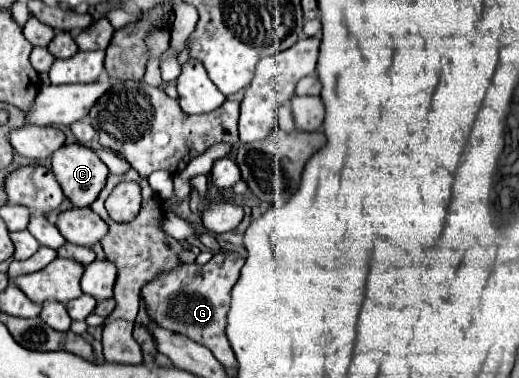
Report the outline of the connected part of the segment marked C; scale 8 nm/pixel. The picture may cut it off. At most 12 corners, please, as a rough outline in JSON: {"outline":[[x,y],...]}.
{"outline":[[81,144],[53,154],[53,174],[75,208],[91,206],[109,168]]}

